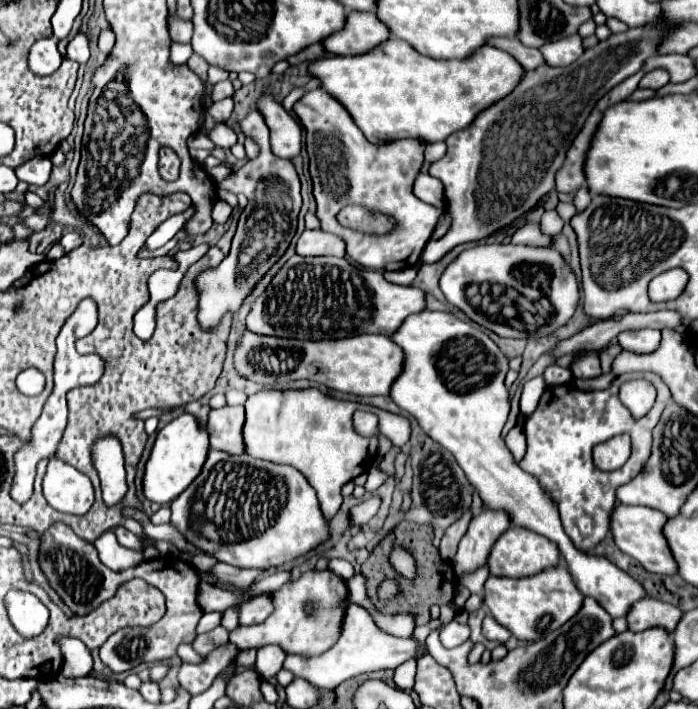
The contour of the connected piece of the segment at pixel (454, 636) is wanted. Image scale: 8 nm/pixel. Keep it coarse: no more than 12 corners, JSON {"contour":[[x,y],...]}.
{"contour":[[454,620],[440,628],[444,648],[456,648],[470,628]]}

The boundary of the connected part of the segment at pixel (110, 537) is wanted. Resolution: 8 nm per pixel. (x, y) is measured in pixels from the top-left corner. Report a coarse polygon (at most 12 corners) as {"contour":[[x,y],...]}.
{"contour":[[112,530],[94,542],[110,570],[126,570],[144,562],[144,554],[118,544]]}

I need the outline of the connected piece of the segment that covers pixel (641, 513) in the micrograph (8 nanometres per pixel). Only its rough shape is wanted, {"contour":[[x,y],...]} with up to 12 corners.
{"contour":[[618,504],[610,514],[616,546],[648,572],[676,574],[664,540],[666,516]]}

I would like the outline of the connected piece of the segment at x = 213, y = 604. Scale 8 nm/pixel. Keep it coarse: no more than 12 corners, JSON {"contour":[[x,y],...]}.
{"contour":[[200,584],[198,604],[204,612],[226,612],[248,594]]}

